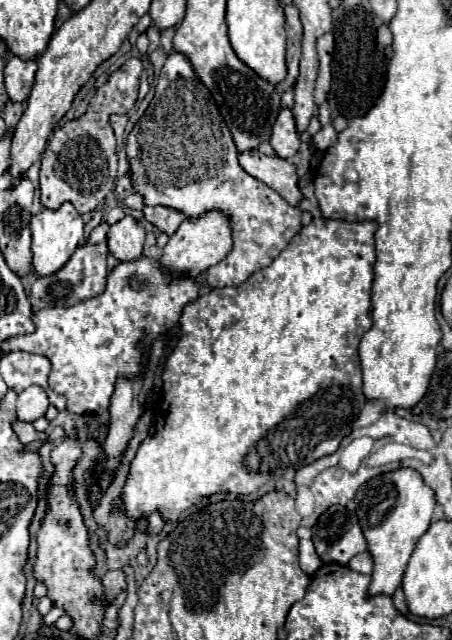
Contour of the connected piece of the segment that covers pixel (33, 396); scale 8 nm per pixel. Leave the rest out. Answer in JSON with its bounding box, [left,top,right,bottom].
[16,386,50,422]

